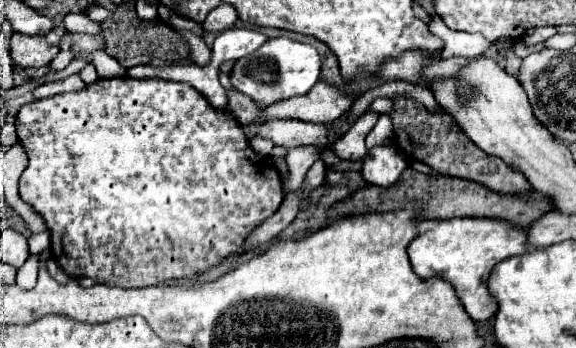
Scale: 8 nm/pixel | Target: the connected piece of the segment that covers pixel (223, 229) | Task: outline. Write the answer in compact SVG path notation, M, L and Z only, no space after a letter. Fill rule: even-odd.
M112 77L112 79L98 79L92 85L86 85L80 91L60 93L46 99L34 99L20 107L16 115L16 133L28 155L28 167L20 177L20 197L26 201L34 211L42 215L52 239L52 257L62 267L62 271L72 277L90 277L102 285L118 285L122 289L138 289L150 287L156 283L164 283L170 279L194 281L208 269L220 265L226 257L238 255L246 251L248 235L262 225L268 217L272 217L282 199L282 181L280 173L274 167L274 159L268 155L260 155L250 147L246 135L234 115L226 109L212 107L202 93L186 83L164 81L164 79L130 79L130 77Z

